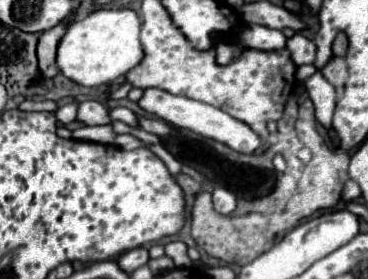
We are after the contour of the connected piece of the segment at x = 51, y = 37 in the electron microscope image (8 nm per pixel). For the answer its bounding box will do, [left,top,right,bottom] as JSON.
[37,24,65,80]

